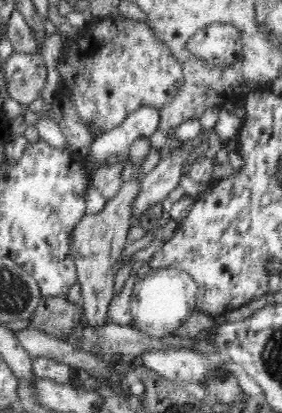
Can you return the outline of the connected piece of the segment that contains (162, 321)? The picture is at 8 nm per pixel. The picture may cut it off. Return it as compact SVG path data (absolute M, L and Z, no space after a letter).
M173 267L151 270L145 278L138 279L131 293L131 316L135 327L155 339L171 336L196 309L197 293L193 276Z

